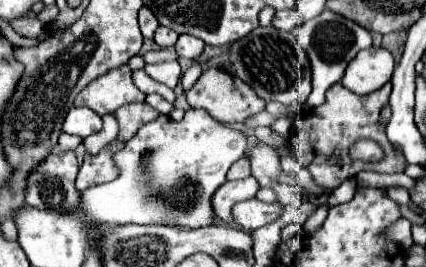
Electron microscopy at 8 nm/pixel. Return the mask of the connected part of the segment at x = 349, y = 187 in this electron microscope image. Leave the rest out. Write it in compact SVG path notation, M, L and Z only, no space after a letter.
M355 179L345 181L345 183L343 183L343 185L339 185L335 191L331 191L331 195L329 195L329 199L327 199L327 205L329 205L329 207L333 207L333 205L341 205L341 203L351 201L351 199L353 199L353 195L355 195L355 189L357 189Z

